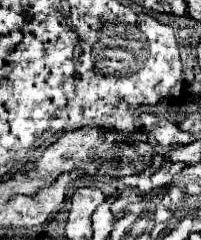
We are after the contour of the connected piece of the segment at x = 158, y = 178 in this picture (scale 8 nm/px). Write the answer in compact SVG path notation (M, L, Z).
M163 160L162 167L159 170L157 170L151 177L153 188L161 188L162 186L165 186L166 184L169 183L168 169L171 166L172 166L172 163L166 160Z

